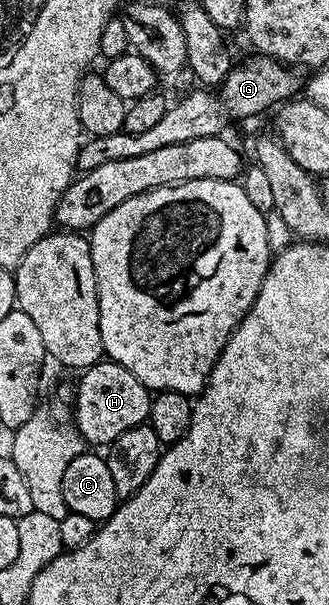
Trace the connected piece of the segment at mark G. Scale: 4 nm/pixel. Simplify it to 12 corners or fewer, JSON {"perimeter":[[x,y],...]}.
{"perimeter":[[253,53],[151,130],[90,136],[85,172],[204,136],[295,99],[297,69]]}

